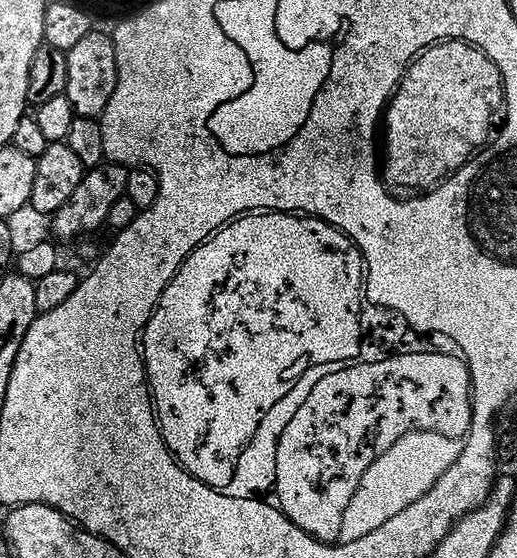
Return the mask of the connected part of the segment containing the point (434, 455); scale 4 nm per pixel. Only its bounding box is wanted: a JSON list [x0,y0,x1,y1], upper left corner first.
[350,433,462,531]

